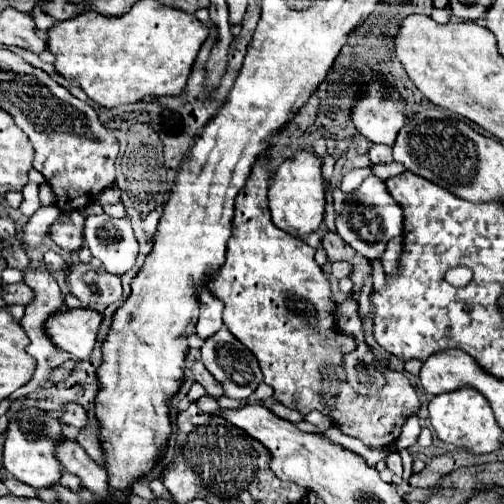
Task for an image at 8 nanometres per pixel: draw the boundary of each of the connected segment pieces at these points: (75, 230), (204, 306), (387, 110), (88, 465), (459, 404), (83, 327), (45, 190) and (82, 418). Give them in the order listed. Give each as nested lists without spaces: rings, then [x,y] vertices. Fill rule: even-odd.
[[[63,211],[49,227],[49,235],[57,247],[65,251],[79,251],[83,245],[83,223],[85,217],[79,211]]]
[[[203,287],[199,293],[199,305],[201,305],[201,315],[197,321],[197,335],[201,339],[209,339],[223,327],[223,321],[221,321],[223,303]]]
[[[369,95],[359,97],[353,109],[353,123],[357,133],[373,143],[383,143],[393,147],[399,129],[405,125],[405,103],[371,99]]]
[[[65,437],[63,443],[55,447],[55,457],[63,465],[63,469],[77,475],[81,479],[81,485],[87,487],[91,493],[95,493],[97,497],[109,495],[105,469],[95,461],[91,461],[77,441]]]
[[[459,389],[433,397],[429,401],[429,419],[437,437],[443,443],[457,445],[473,455],[493,453],[503,445],[503,429],[497,425],[489,403],[483,401],[483,397],[477,395],[475,389]]]
[[[91,309],[57,311],[45,321],[45,335],[55,347],[73,353],[77,359],[87,359],[95,347],[101,315]]]
[[[41,183],[41,187],[39,187],[39,201],[41,201],[43,207],[55,205],[55,193],[53,193],[49,183]]]
[[[67,403],[67,405],[61,409],[59,421],[61,421],[63,425],[71,425],[71,427],[81,429],[81,427],[85,427],[85,423],[87,423],[87,413],[85,413],[85,409],[83,409],[81,405],[77,405],[77,403]]]

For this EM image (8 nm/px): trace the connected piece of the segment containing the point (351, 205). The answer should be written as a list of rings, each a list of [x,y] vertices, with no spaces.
[[[371,175],[367,177],[357,191],[345,195],[345,207],[341,215],[335,219],[339,237],[351,245],[357,253],[361,253],[365,259],[379,259],[385,251],[385,245],[403,233],[403,209],[399,203],[391,197],[387,191],[385,181]]]

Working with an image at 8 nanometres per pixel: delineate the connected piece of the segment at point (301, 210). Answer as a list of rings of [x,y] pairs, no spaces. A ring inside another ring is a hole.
[[[299,151],[291,159],[283,161],[269,187],[269,211],[271,221],[293,237],[305,237],[313,233],[323,221],[325,187],[321,177],[321,159],[313,153]]]

